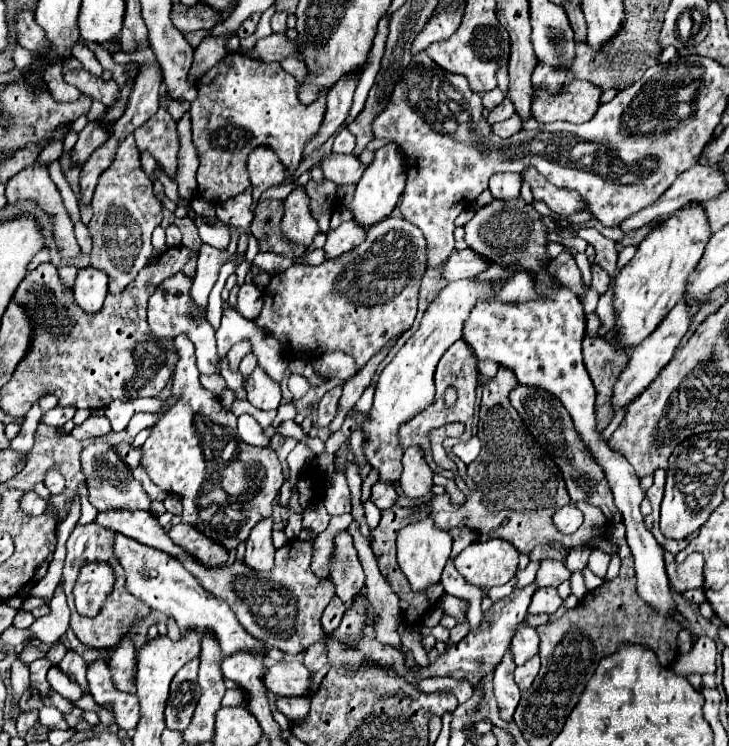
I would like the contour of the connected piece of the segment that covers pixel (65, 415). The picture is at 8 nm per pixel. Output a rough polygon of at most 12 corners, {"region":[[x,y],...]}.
{"region":[[53,408],[43,416],[43,424],[59,428],[71,420],[75,408]]}

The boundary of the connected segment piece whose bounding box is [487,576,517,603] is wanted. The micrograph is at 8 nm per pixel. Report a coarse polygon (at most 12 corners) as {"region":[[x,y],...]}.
{"region":[[515,576],[504,585],[492,587],[487,596],[493,603],[509,596],[516,586]]}

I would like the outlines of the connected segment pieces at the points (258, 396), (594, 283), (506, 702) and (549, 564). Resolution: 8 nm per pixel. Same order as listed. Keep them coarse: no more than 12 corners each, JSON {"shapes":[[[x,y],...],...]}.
{"shapes":[[[261,368],[245,378],[247,400],[275,410],[281,388]],[[591,264],[591,288],[599,294],[609,286],[609,274]],[[507,650],[493,676],[503,720],[513,718],[521,698],[513,680],[513,654]],[[545,560],[537,570],[535,584],[559,586],[571,572],[563,562]]]}

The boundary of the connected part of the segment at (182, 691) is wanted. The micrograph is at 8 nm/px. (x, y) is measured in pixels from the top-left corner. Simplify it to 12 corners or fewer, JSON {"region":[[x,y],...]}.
{"region":[[199,658],[173,678],[165,708],[171,730],[185,730],[199,700]]}

